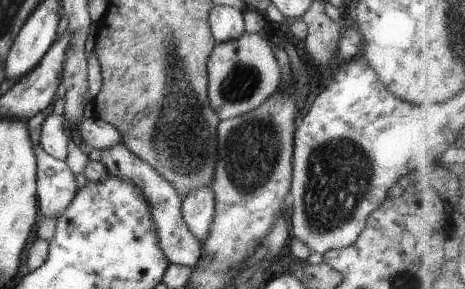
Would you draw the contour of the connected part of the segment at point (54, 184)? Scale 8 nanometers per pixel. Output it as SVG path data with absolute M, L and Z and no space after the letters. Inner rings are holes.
M48 111L38 112L26 122L35 157L35 185L39 215L61 215L75 196L76 183L67 164L52 159L39 145L40 124Z

